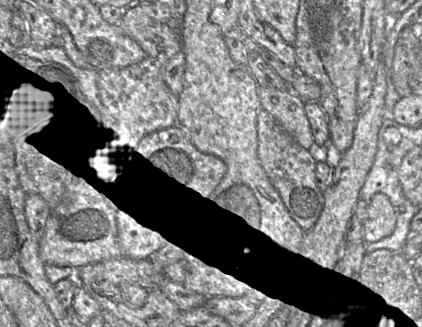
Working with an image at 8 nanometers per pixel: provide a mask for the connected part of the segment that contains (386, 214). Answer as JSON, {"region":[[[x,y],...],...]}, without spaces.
{"region":[[[376,194],[367,206],[367,217],[362,229],[362,246],[365,248],[373,243],[389,237],[395,227],[396,215],[388,198],[384,194]]]}

